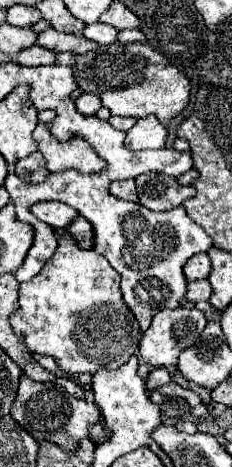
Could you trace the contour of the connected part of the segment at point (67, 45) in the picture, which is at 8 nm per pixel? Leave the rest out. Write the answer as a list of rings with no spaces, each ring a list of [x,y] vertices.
[[[52,27],[46,29],[44,33],[40,33],[36,43],[46,47],[46,49],[52,49],[56,53],[60,53],[60,51],[86,53],[86,51],[94,51],[94,47],[98,47],[94,41],[82,39],[82,35],[66,35],[62,31],[54,31]]]

